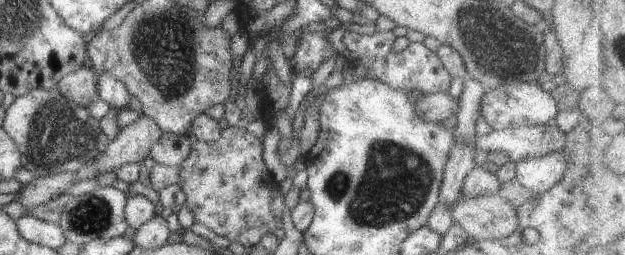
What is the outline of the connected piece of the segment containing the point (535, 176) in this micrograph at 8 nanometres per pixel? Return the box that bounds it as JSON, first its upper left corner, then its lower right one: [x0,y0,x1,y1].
[516,149,567,193]

